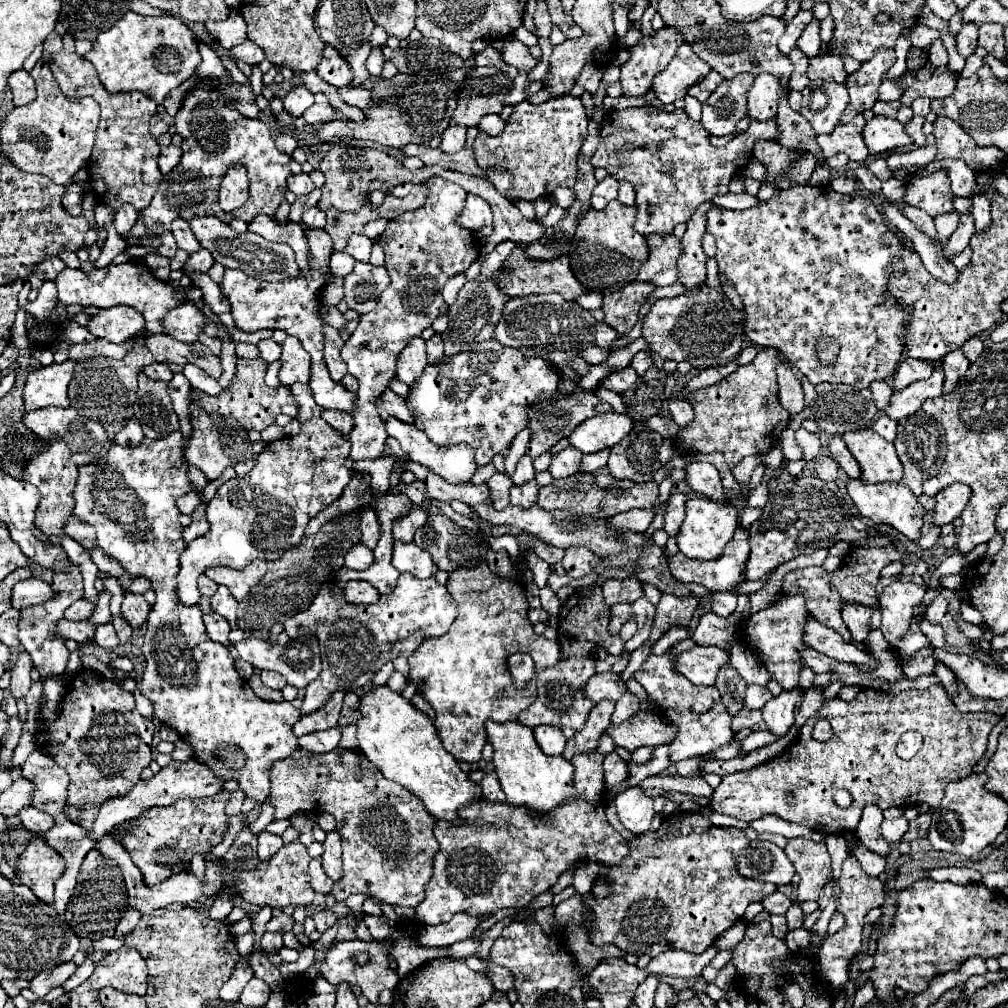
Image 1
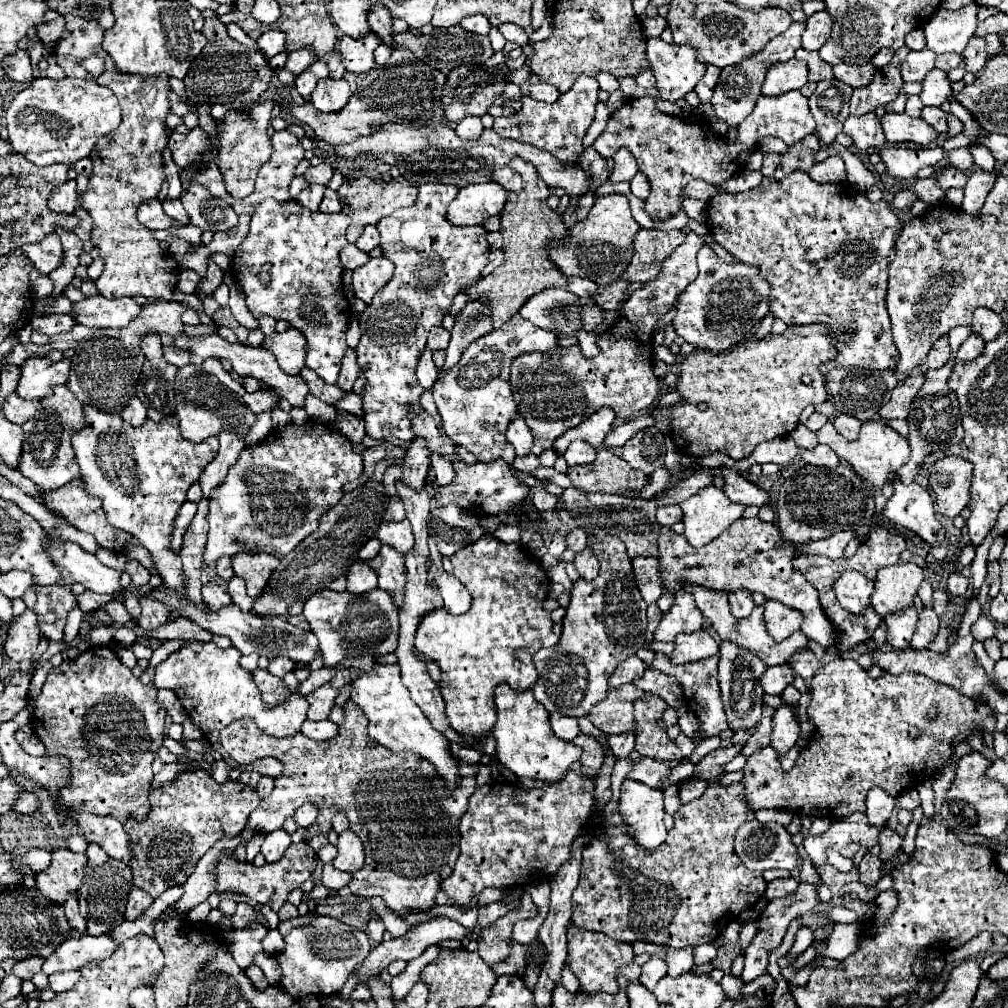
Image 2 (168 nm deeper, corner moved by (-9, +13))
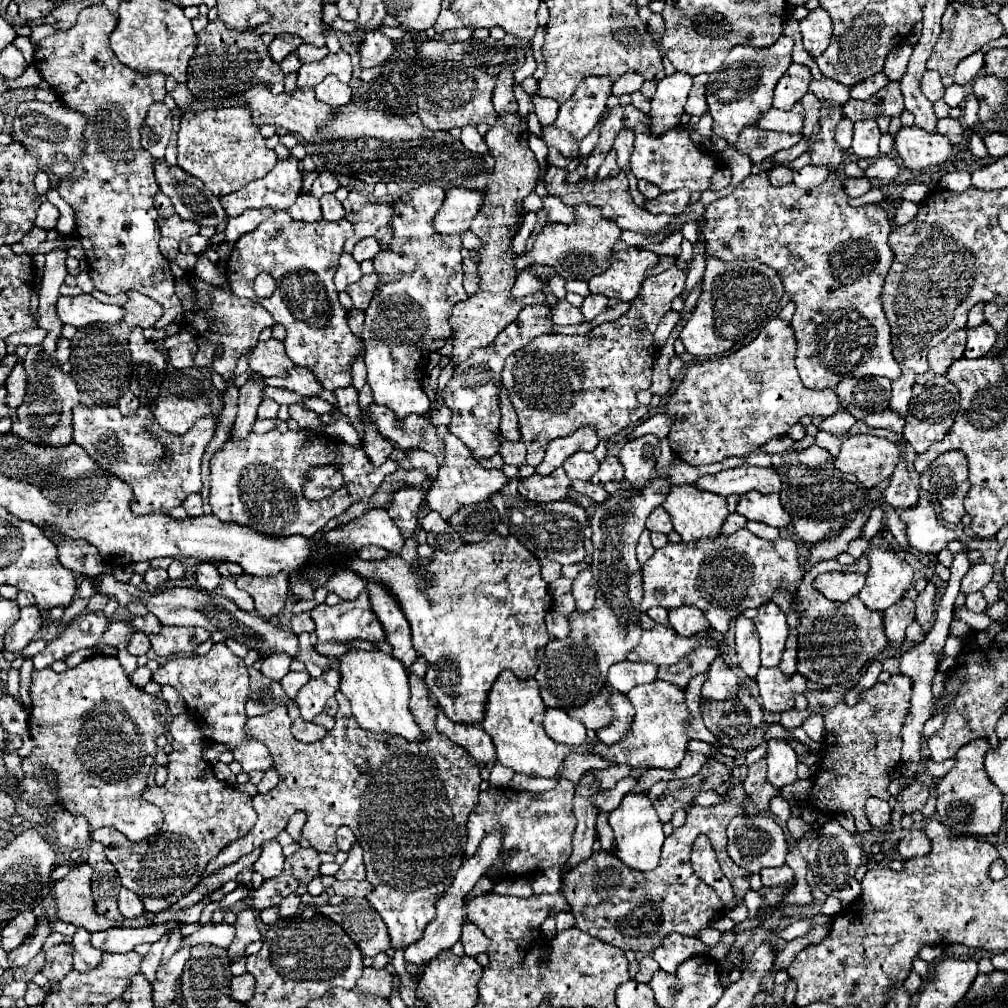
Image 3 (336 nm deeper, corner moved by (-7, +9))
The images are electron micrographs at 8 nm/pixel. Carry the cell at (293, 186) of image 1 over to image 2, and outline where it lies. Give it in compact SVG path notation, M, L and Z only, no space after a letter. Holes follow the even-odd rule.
M320 163L320 165L310 165L308 169L306 169L306 173L304 173L304 179L308 181L308 183L320 183L320 185L328 185L328 181L330 181L330 177L332 177L332 167L328 165L328 163Z

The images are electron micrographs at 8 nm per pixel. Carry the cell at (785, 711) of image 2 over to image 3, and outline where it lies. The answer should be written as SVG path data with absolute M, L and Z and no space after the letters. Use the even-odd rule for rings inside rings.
M770 739L766 761L768 761L768 781L774 787L780 789L784 785L798 781L798 775L796 775L798 757L790 747L790 743L782 739Z

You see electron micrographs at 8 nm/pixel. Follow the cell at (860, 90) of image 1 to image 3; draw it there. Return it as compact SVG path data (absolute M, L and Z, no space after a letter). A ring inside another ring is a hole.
M890 81L884 89L880 89L876 95L872 95L866 101L854 101L850 99L844 107L844 115L852 121L864 121L864 119L876 119L880 115L888 117L900 117L904 113L904 103L900 95L900 85Z

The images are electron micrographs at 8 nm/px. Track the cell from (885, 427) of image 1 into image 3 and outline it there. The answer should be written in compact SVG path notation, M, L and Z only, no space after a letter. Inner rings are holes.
M904 455L900 457L900 461L896 465L896 471L890 477L890 485L884 489L884 499L894 509L912 509L912 507L916 507L916 503L920 499L918 487L914 485L912 477L908 477Z

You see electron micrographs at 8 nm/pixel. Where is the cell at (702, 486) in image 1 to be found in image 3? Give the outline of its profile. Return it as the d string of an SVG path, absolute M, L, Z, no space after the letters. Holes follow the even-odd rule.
M752 491L740 497L736 511L750 521L760 521L776 529L792 523L792 517L782 509L778 495L756 495L756 491Z

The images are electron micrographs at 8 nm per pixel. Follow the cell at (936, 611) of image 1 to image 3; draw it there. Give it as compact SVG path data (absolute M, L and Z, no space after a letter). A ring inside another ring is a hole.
M976 563L970 567L970 571L964 575L962 579L962 591L964 593L972 593L972 591L982 591L986 583L992 581L994 577L994 567L988 563Z

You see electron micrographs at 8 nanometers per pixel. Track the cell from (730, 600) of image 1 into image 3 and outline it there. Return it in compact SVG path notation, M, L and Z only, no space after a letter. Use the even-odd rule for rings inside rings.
M738 615L736 623L734 623L734 631L736 631L738 665L754 681L756 673L760 669L760 653L758 653L760 649L758 649L758 639L756 639L756 627L754 627L752 619Z

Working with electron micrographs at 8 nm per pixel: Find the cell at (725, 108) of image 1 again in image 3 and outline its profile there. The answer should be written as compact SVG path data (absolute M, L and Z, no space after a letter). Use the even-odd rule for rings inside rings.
M780 35L770 47L756 49L750 45L736 45L730 49L720 71L710 73L706 83L706 103L708 113L714 119L712 131L728 143L728 149L734 149L734 143L740 131L748 125L756 125L760 115L770 111L772 95L778 79L784 75L792 63L790 51L794 41L786 35Z

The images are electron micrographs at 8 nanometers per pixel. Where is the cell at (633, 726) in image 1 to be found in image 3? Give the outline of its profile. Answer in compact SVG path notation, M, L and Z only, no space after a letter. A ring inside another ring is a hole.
M604 687L600 691L600 695L592 697L588 703L584 703L582 707L574 707L568 711L568 715L572 719L578 719L586 725L586 729L602 729L608 725L608 721L612 719L612 709L608 707L608 689Z

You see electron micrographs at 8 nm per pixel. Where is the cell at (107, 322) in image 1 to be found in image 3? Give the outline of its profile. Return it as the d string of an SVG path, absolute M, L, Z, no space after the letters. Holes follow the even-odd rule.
M86 293L76 297L58 297L56 313L62 323L70 323L74 327L84 327L96 321L118 323L122 319L122 307L100 303Z

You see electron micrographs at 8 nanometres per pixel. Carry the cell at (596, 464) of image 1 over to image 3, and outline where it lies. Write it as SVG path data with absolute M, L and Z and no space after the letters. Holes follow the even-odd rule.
M656 413L656 415L652 415L650 419L646 419L642 425L638 425L638 427L628 435L628 439L640 437L640 435L644 435L644 433L652 433L652 435L656 435L658 439L664 439L664 437L670 433L672 423L674 423L674 419L672 419L668 413Z

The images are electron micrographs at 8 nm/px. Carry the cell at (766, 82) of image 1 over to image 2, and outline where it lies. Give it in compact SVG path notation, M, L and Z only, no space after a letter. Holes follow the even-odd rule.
M790 59L786 63L774 63L766 73L766 81L762 85L762 95L774 97L792 89L800 89L808 81L808 69L804 61Z

